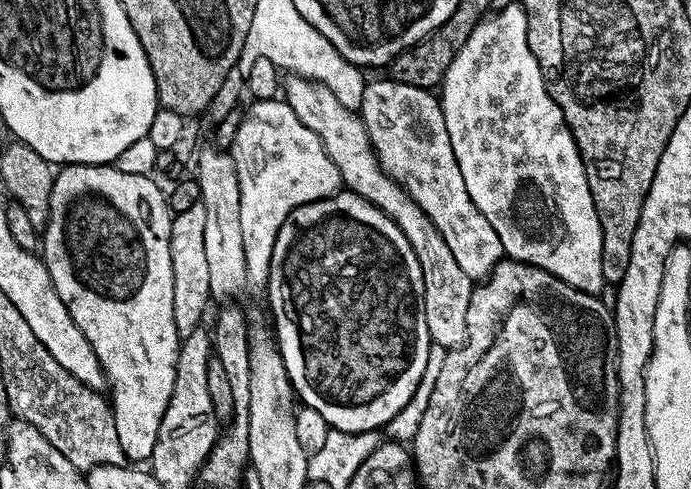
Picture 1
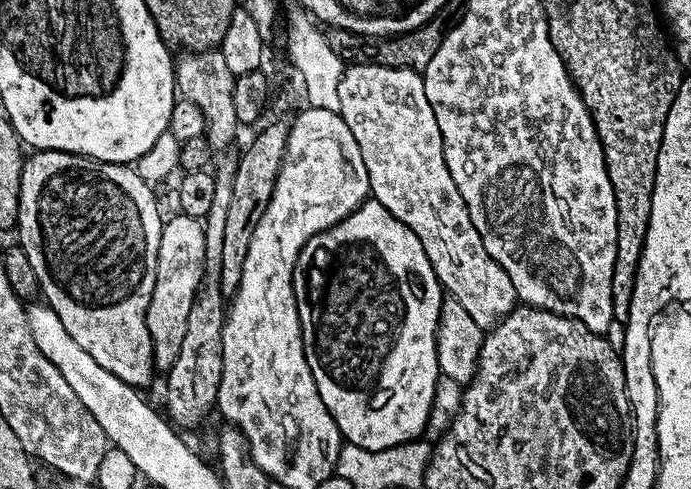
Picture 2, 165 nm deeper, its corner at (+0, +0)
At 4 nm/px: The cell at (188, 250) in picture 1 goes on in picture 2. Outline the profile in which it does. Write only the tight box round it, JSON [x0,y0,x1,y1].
[146,215,206,370]

